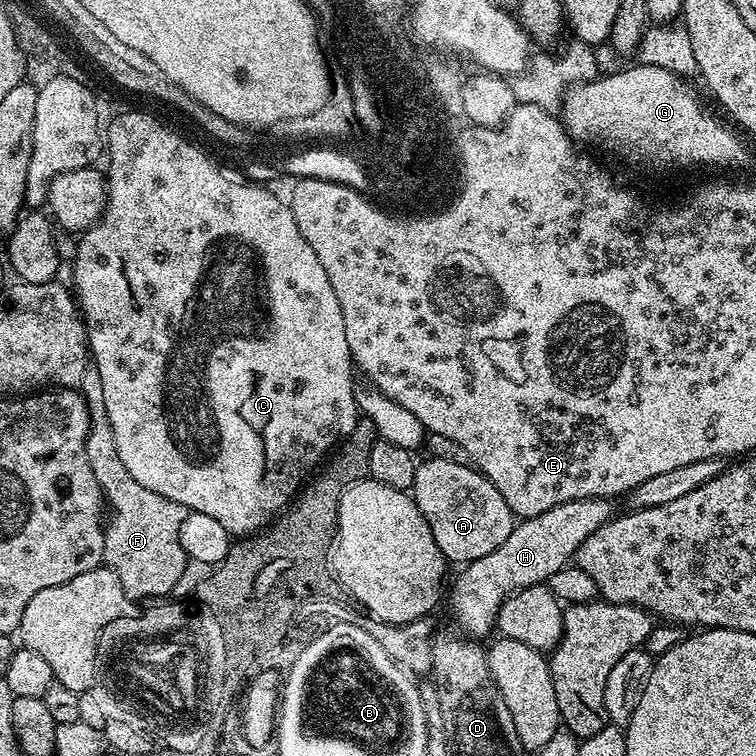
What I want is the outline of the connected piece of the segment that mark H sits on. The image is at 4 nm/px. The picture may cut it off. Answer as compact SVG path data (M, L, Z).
M602 496L562 502L562 506L546 510L546 514L521 519L513 527L510 538L506 538L494 554L463 565L461 572L464 573L452 588L452 616L461 628L459 631L472 638L481 638L493 631L502 602L523 588L547 585L548 579L558 574L558 570L569 567L578 546L582 546L594 530L613 519L612 504L611 499Z

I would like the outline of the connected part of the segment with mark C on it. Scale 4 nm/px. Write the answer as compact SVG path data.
M124 112L121 116L113 118L112 125L108 128L106 183L108 200L104 204L104 213L100 215L95 224L89 226L79 237L80 245L76 248L76 261L72 264L72 276L76 279L74 295L86 321L90 360L94 365L95 375L102 382L102 402L106 402L106 418L110 418L110 426L114 430L114 446L118 446L118 458L122 458L122 466L126 466L126 470L130 470L134 479L141 486L146 486L146 490L154 490L154 494L162 494L162 498L170 498L170 502L178 502L189 512L210 514L210 518L222 522L229 537L244 538L249 534L259 533L269 521L279 517L293 503L294 497L301 491L305 481L317 471L321 461L339 445L340 441L350 434L350 430L354 430L358 419L356 388L354 383L352 384L354 365L350 346L346 342L346 326L342 318L342 306L338 302L338 294L334 294L334 286L330 286L330 278L326 274L326 270L322 270L322 262L318 262L318 254L314 254L310 242L306 242L306 238L302 238L302 230L298 230L298 222L294 222L292 209L285 201L283 204L274 193L267 192L266 189L268 188L259 183L243 182L244 184L239 184L238 181L231 180L206 153L199 152L190 141L183 140L176 132L171 132L162 121L155 120L148 112Z

